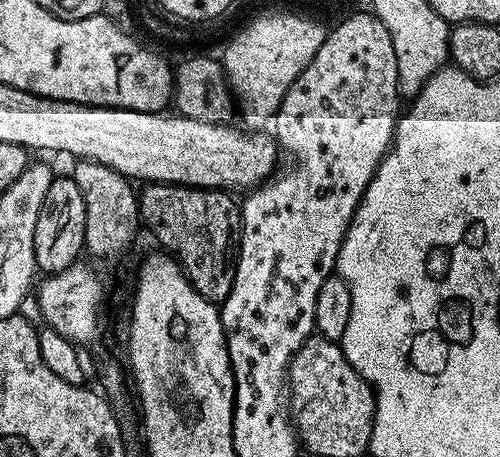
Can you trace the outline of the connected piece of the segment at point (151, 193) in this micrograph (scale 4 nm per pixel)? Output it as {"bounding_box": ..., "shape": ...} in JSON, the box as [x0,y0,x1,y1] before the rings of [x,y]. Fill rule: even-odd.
{"bounding_box":[137,182,241,306],"shape":[[[152,182],[144,185],[145,189],[140,189],[137,198],[137,211],[139,213],[139,220],[142,225],[145,224],[149,227],[149,232],[158,240],[160,247],[164,249],[166,253],[172,255],[173,259],[180,264],[182,270],[185,272],[185,277],[191,282],[191,286],[195,289],[200,296],[207,298],[212,304],[220,306],[222,302],[231,294],[231,286],[233,285],[233,279],[237,273],[237,245],[241,242],[241,205],[235,199],[232,200],[228,191],[219,188],[187,188],[183,184],[154,184]]]}

